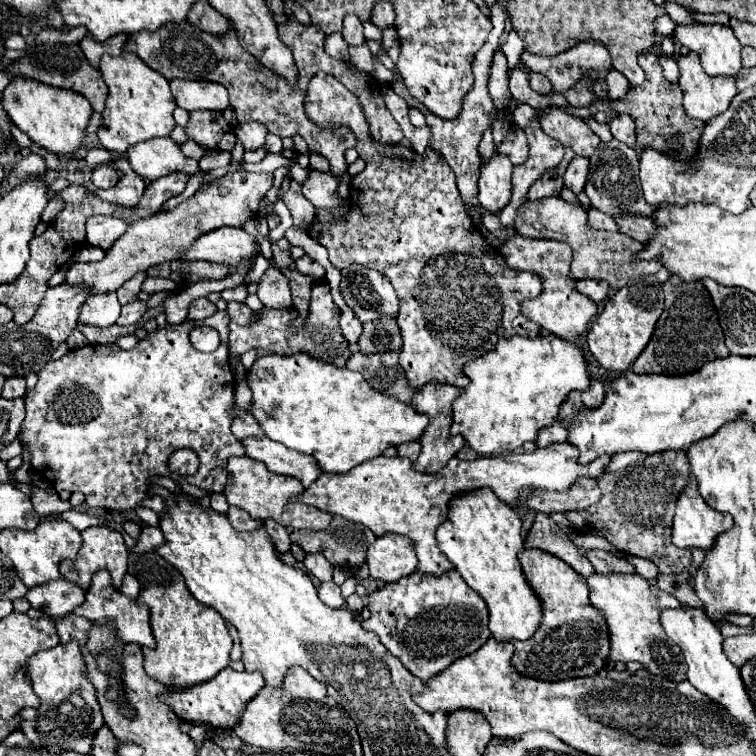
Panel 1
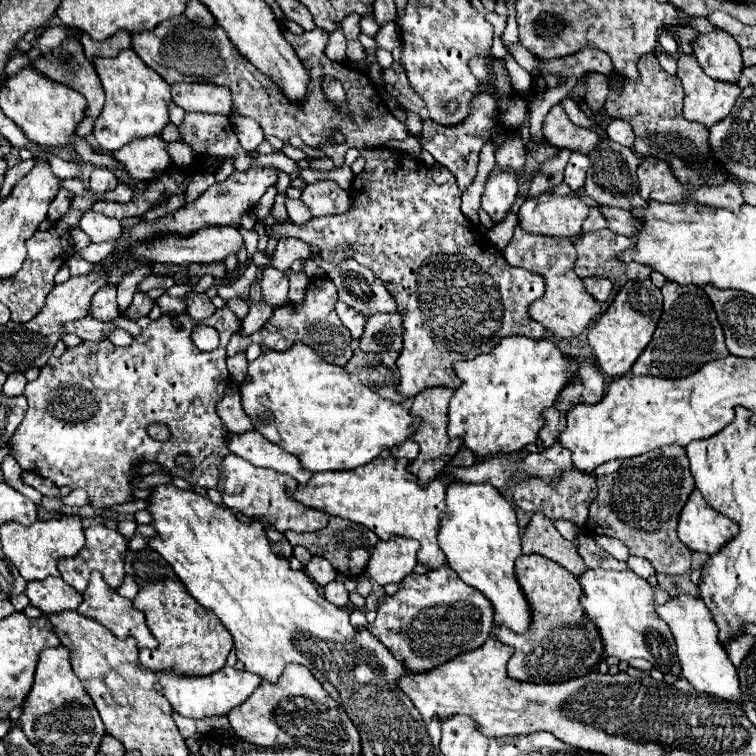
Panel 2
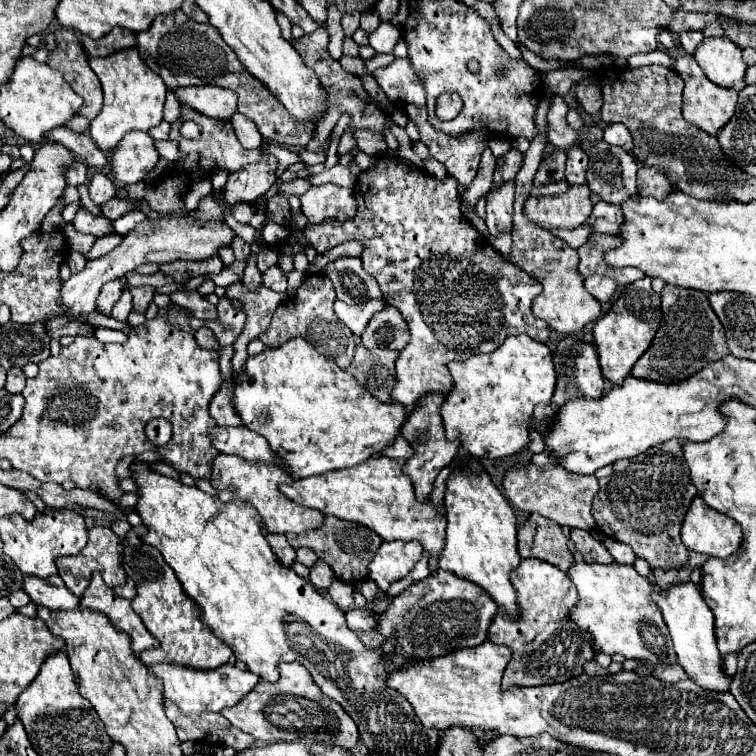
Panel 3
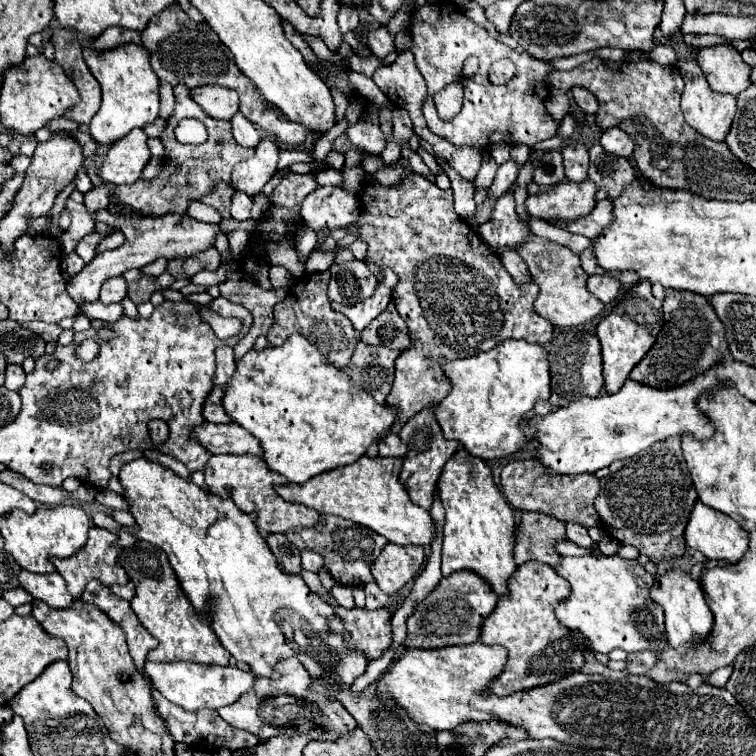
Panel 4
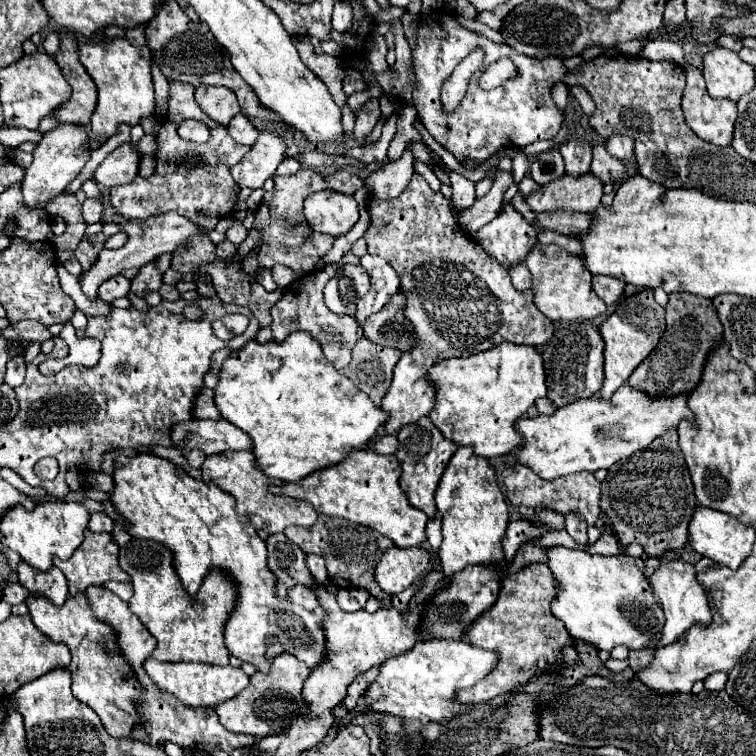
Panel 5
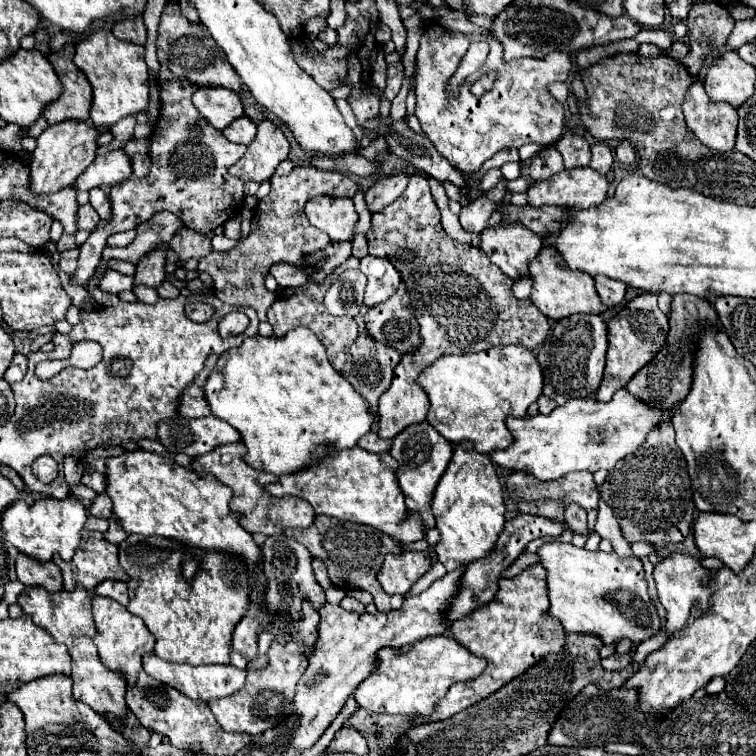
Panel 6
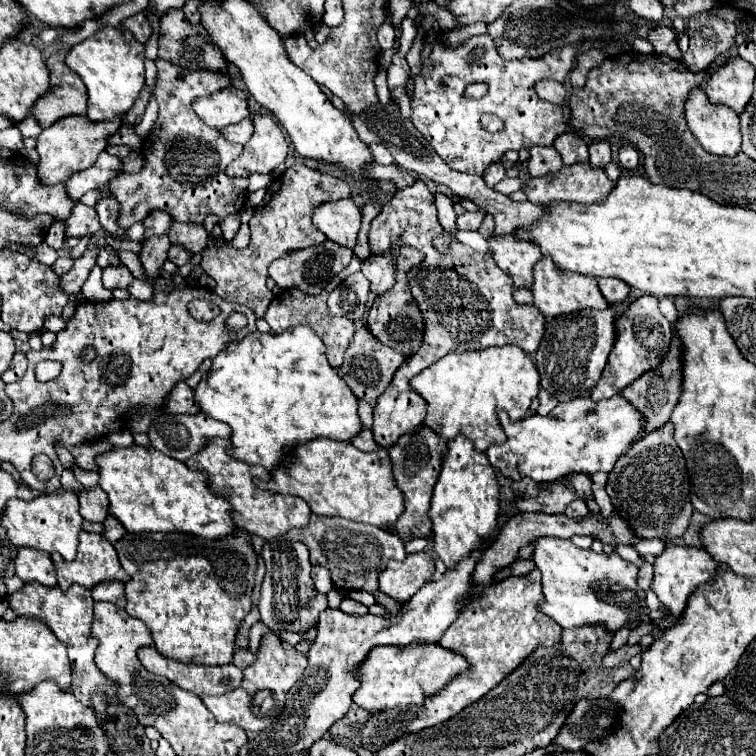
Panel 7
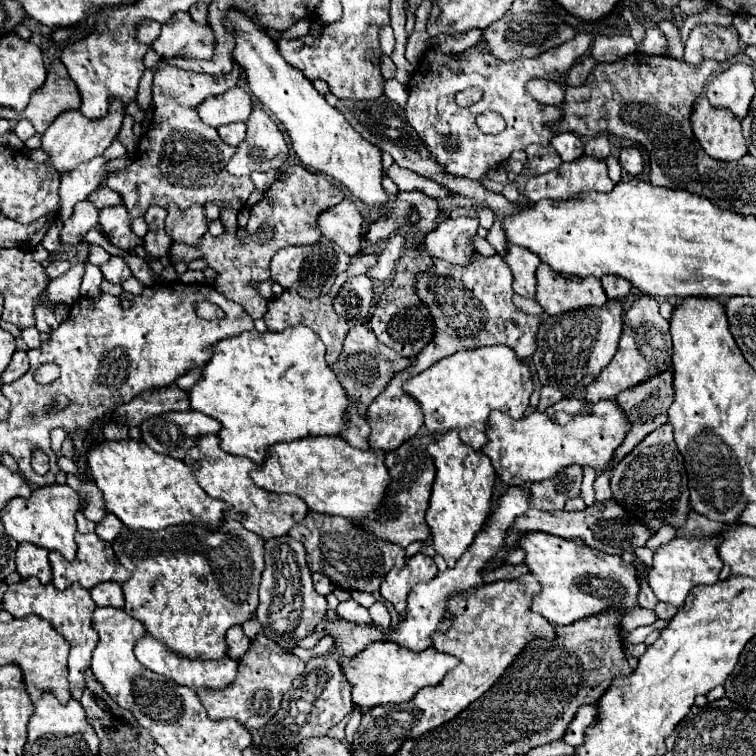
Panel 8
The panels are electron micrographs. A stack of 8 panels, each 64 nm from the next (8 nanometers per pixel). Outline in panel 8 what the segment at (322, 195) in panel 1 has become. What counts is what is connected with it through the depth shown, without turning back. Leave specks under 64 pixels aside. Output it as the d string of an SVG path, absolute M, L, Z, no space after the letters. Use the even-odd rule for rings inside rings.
M342 200L318 216L318 228L326 238L344 248L350 256L360 252L362 216L352 200Z

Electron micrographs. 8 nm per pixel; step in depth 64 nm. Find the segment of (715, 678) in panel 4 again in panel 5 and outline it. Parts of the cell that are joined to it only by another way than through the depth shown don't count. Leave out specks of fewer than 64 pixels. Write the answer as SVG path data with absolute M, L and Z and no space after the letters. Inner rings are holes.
M716 672L716 674L708 676L708 678L704 680L704 686L706 686L706 690L724 690L726 676L728 676L728 674L724 674L724 672Z

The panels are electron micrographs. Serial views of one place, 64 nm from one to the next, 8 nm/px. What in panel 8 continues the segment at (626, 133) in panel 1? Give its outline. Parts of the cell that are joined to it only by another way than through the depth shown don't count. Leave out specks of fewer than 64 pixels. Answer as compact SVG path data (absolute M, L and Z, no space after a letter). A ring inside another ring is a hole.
M622 148L618 160L620 160L622 168L624 168L630 176L638 176L638 174L642 172L644 160L642 160L642 154L640 154L638 148Z

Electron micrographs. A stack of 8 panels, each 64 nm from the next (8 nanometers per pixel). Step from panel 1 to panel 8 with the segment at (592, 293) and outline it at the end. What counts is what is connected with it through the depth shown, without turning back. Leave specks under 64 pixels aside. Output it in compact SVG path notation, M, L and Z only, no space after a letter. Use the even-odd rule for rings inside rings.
M604 276L602 288L604 288L608 300L622 300L628 296L632 286L628 284L628 280L620 280L620 276Z

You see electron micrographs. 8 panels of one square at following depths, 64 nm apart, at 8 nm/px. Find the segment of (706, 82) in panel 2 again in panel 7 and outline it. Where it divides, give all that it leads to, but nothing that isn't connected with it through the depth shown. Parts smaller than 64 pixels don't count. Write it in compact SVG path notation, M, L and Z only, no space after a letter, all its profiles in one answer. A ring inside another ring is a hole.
M694 88L684 104L690 132L704 150L718 156L734 156L740 152L740 120L732 108L712 104L702 88Z

